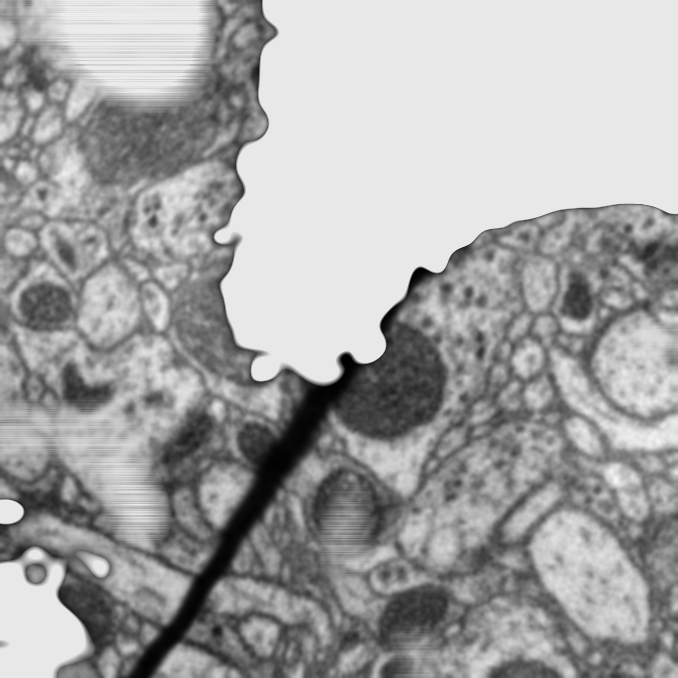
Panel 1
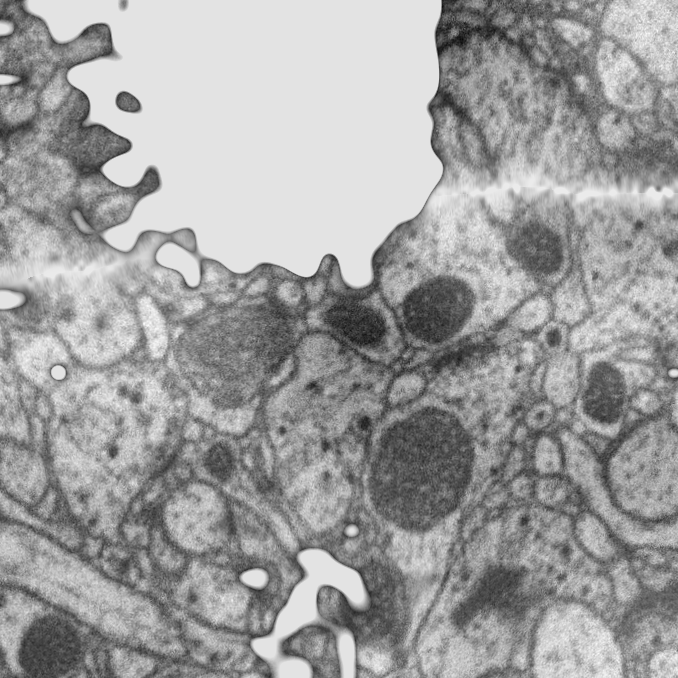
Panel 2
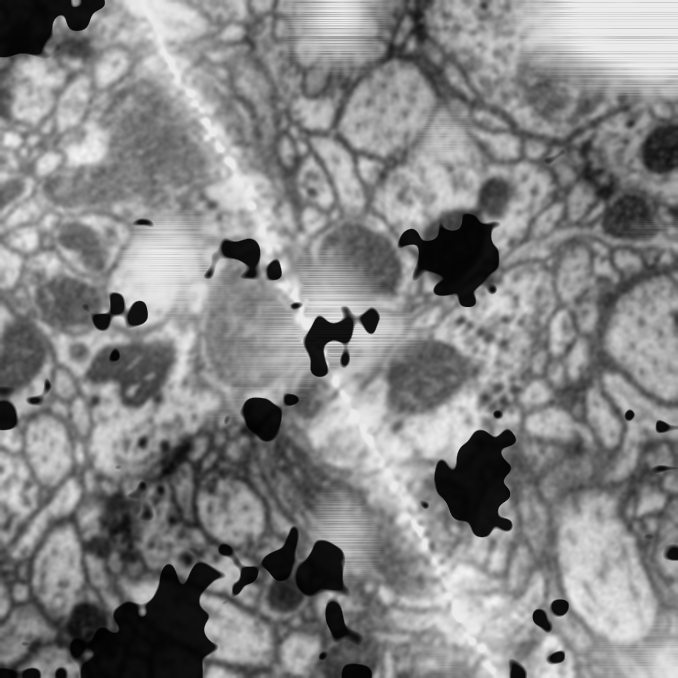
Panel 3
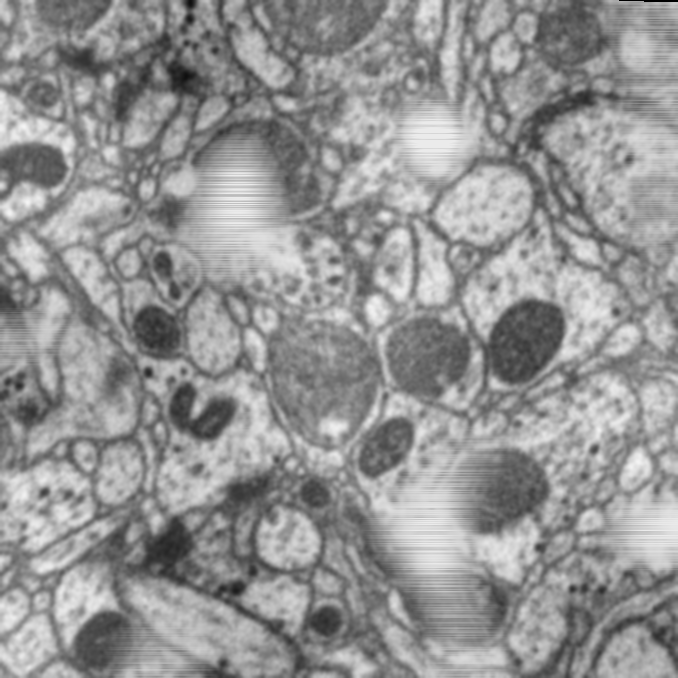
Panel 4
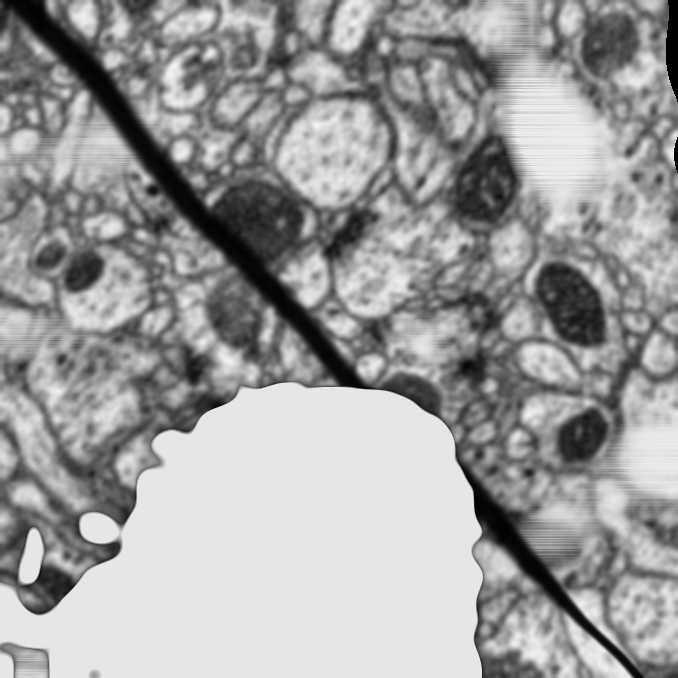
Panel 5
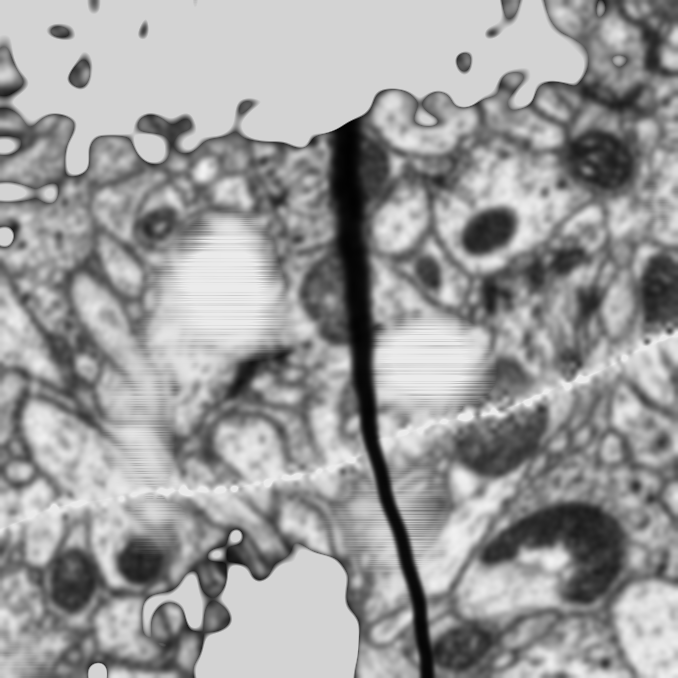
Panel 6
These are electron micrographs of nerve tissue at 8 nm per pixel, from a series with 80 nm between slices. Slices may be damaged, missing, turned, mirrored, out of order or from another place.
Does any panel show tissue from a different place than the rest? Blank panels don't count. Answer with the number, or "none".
none

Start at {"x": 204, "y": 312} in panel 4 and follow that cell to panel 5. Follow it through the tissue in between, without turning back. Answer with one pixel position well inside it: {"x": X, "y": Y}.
{"x": 105, "y": 290}

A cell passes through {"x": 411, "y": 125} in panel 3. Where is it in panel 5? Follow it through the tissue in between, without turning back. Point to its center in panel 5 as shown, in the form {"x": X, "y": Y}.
{"x": 334, "y": 154}

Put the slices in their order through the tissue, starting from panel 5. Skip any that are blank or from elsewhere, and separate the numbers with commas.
5, 6, 2, 1, 4, 3

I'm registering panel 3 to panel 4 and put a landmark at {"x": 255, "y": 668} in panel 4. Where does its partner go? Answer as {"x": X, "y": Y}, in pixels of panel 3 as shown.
{"x": 227, "y": 647}

